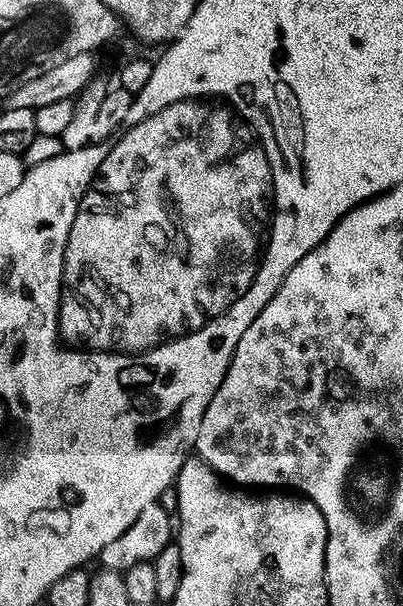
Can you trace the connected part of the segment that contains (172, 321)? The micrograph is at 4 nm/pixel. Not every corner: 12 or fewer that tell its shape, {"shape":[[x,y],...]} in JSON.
{"shape":[[112,141],[69,221],[57,335],[190,339],[257,287],[265,228],[185,228]]}

